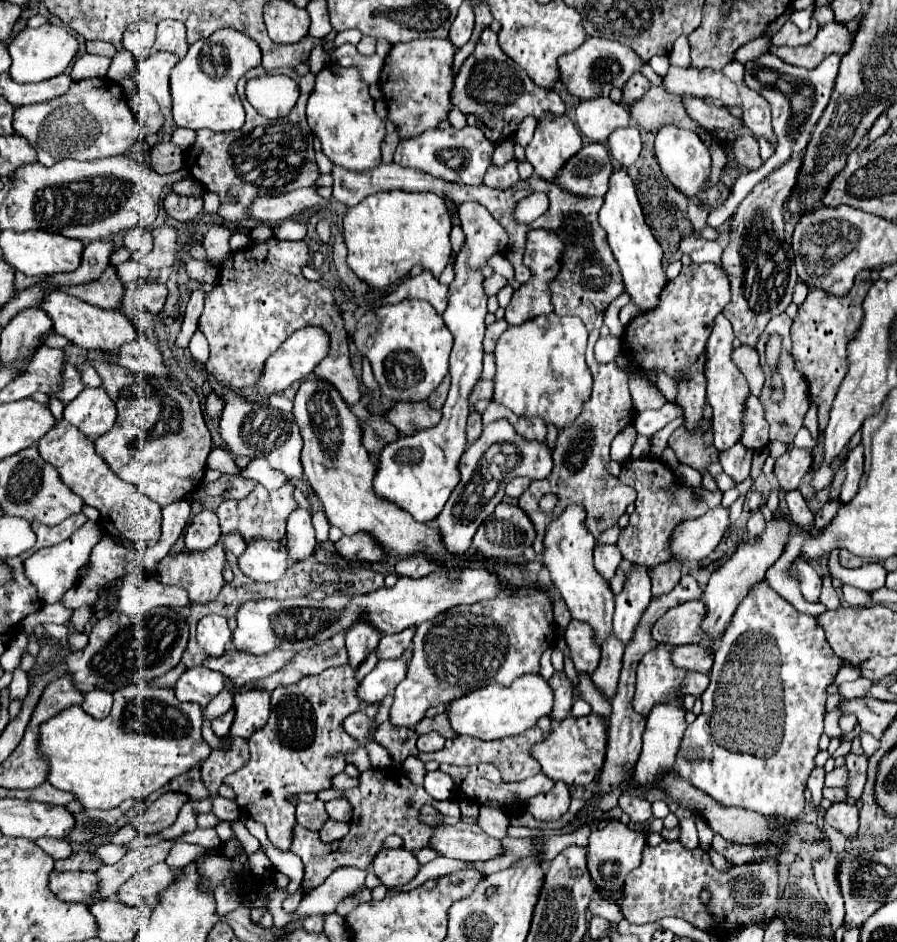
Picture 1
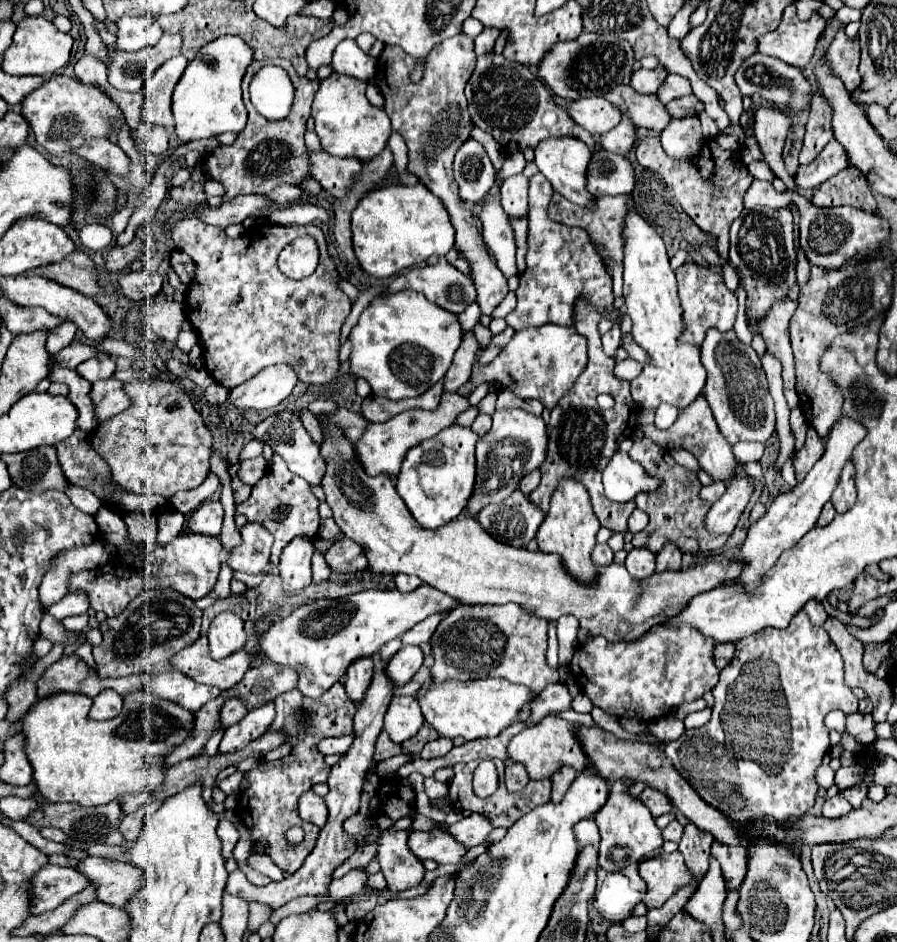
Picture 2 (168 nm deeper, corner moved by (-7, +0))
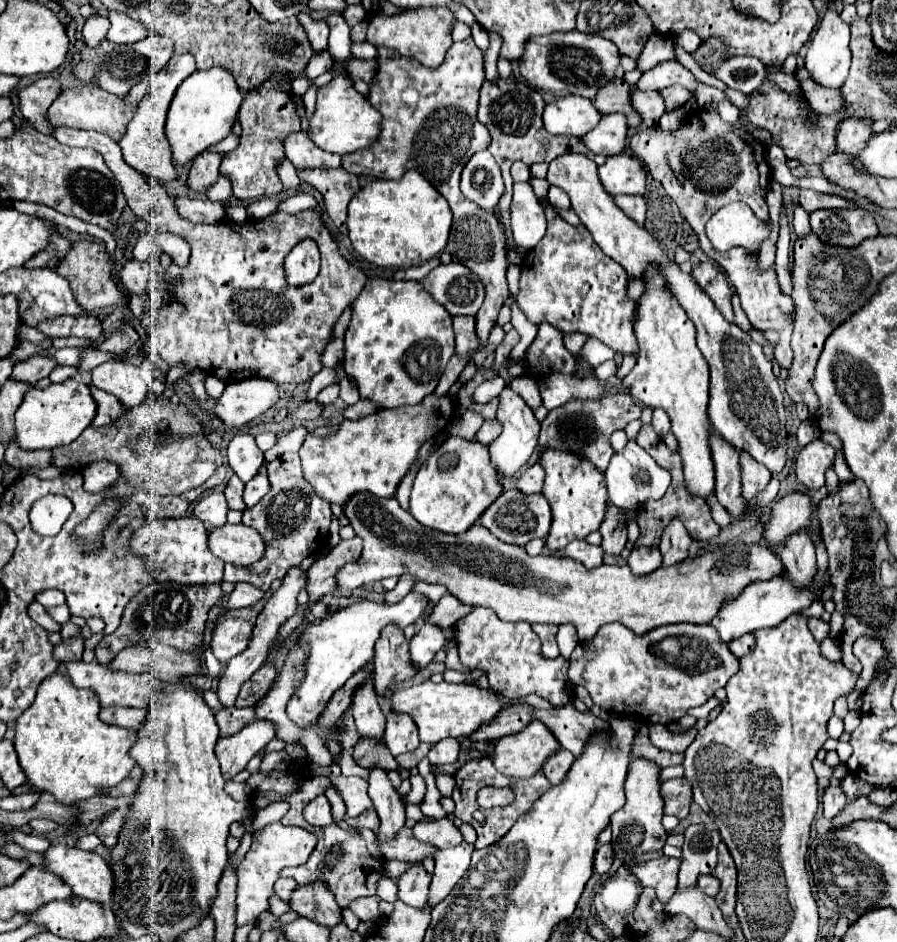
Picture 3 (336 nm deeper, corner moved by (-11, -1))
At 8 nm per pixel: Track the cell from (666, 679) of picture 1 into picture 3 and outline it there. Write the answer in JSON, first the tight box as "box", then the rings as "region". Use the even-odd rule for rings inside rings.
{"box":[569,622,739,724],"region":[[[619,622],[605,624],[591,642],[579,642],[569,660],[569,680],[589,690],[593,702],[613,716],[629,716],[645,724],[671,724],[687,714],[689,708],[705,704],[715,690],[739,670],[739,660],[729,652],[727,644],[717,636],[711,624],[669,624],[653,628],[637,636]]]}

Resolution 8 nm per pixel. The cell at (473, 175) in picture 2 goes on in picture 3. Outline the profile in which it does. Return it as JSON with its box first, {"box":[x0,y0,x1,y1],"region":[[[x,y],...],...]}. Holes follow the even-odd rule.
{"box":[461,150,503,212],"region":[[[487,150],[473,154],[469,164],[465,164],[461,172],[461,192],[487,212],[497,206],[503,194],[503,180],[497,162]]]}

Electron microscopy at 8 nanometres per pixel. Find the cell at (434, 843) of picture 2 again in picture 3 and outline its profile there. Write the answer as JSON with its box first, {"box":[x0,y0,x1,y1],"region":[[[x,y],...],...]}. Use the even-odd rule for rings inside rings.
{"box":[379,828,437,862],"region":[[[401,828],[399,834],[385,844],[379,844],[381,852],[385,858],[389,860],[403,860],[403,862],[423,862],[423,858],[427,856],[435,856],[437,848],[433,848],[431,844],[421,844],[421,840],[417,840],[411,832],[411,828]]]}

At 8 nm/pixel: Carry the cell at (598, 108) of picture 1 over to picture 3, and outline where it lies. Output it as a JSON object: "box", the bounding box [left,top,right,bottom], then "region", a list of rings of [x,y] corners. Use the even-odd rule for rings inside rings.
{"box":[543,96,601,136],"region":[[[565,96],[549,102],[543,112],[543,124],[549,134],[585,136],[601,120],[601,112],[593,108],[591,100],[581,96]]]}

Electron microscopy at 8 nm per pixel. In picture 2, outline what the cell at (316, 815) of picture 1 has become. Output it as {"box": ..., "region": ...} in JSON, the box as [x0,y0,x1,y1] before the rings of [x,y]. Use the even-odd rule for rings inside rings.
{"box":[297,791,327,827],"region":[[[305,791],[301,797],[299,797],[299,803],[297,803],[297,811],[299,811],[299,817],[303,821],[309,821],[309,823],[315,823],[317,827],[323,827],[327,823],[327,805],[323,801],[323,797],[315,795],[313,791]]]}

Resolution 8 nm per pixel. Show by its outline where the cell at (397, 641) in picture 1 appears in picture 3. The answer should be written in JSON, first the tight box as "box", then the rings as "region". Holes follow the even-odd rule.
{"box":[427,594,471,630],"region":[[[445,594],[445,596],[435,604],[435,608],[431,610],[427,622],[437,624],[441,630],[447,630],[449,626],[455,624],[455,620],[459,620],[461,616],[465,616],[465,614],[469,614],[469,612],[471,612],[471,606],[461,604],[461,602],[459,602],[455,596],[451,596],[451,594]]]}

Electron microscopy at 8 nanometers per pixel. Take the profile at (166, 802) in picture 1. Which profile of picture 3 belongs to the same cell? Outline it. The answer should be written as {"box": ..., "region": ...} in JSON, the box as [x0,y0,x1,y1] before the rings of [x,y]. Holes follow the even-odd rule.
{"box":[97,810,129,848],"region":[[[115,810],[111,812],[99,826],[97,826],[97,836],[103,840],[105,846],[113,848],[113,844],[117,844],[117,836],[121,832],[121,826],[125,824],[125,816],[129,814],[129,810]]]}

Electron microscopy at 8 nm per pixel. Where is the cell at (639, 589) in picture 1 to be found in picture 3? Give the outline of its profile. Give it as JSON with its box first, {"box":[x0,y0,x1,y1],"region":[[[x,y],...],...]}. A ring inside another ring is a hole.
{"box":[627,548,661,576],"region":[[[633,548],[627,558],[627,566],[635,576],[649,574],[661,566],[661,552],[659,548]]]}

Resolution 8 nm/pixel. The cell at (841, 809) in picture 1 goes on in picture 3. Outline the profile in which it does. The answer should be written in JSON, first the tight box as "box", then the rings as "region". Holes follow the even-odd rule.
{"box":[823,786,847,820],"region":[[[829,786],[823,794],[823,816],[827,820],[831,820],[833,816],[837,816],[841,812],[841,808],[845,808],[845,804],[847,804],[845,792],[841,788]]]}

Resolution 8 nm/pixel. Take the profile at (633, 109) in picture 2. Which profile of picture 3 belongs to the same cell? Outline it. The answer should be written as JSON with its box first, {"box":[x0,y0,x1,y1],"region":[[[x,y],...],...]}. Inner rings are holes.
{"box":[593,78,643,128],"region":[[[619,78],[611,84],[607,84],[605,88],[601,88],[593,100],[593,104],[597,106],[599,112],[605,112],[605,114],[611,114],[611,112],[623,112],[627,118],[629,118],[629,126],[637,128],[643,124],[639,112],[633,108],[631,100],[631,86]]]}

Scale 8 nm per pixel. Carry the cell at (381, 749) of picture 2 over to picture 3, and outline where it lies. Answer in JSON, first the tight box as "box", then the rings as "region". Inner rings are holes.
{"box":[353,738,411,780],"region":[[[383,738],[377,740],[377,744],[373,744],[371,740],[359,740],[359,744],[353,748],[353,760],[363,768],[371,768],[371,764],[377,764],[379,768],[385,770],[397,770],[403,780],[411,776],[410,771],[397,768],[397,762],[391,756],[391,752],[385,748]]]}

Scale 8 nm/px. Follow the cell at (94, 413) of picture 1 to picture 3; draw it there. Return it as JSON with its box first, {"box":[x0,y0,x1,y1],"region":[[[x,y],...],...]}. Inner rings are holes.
{"box":[91,360,147,408],"region":[[[109,360],[91,370],[93,386],[113,394],[123,408],[141,404],[147,396],[147,386],[139,376],[139,368],[121,360]]]}

